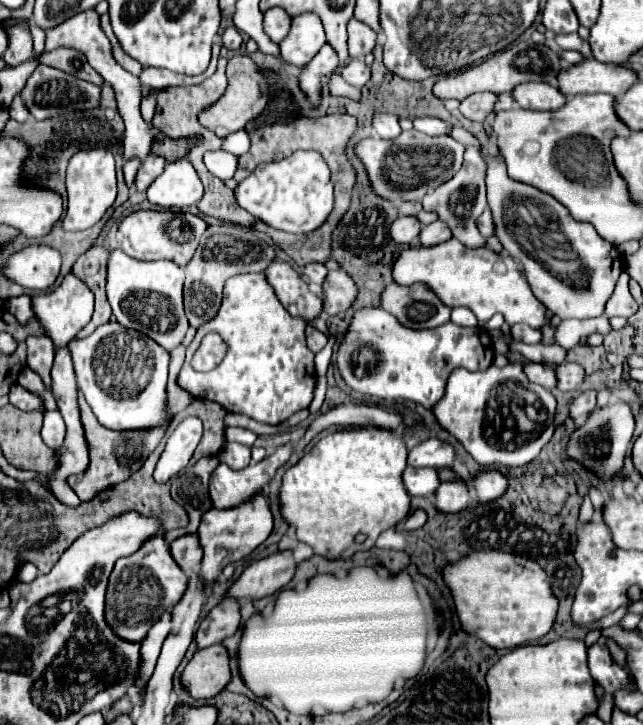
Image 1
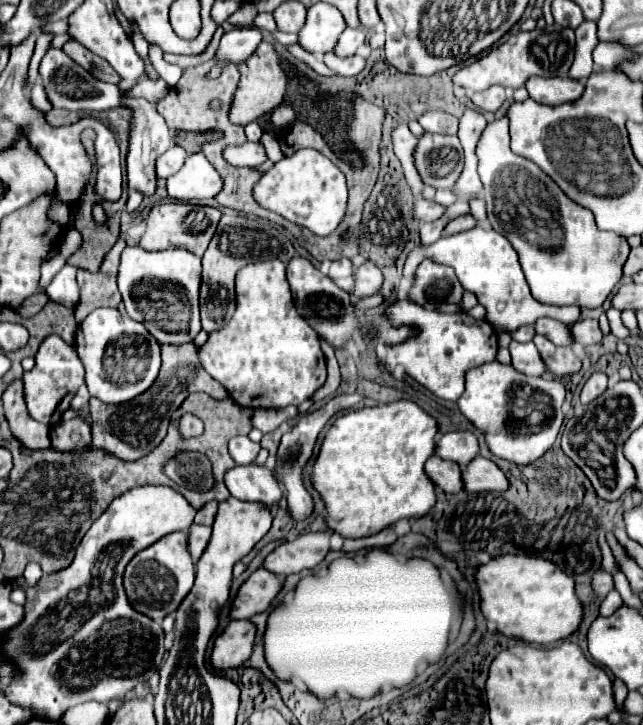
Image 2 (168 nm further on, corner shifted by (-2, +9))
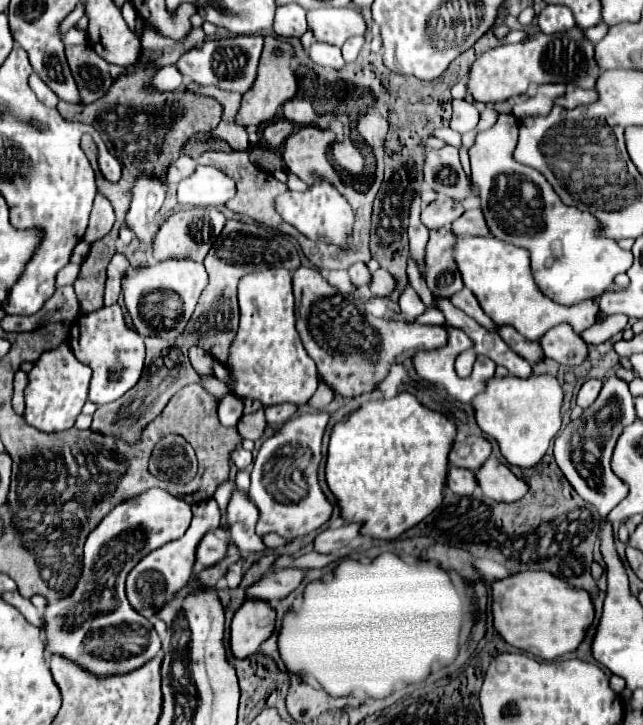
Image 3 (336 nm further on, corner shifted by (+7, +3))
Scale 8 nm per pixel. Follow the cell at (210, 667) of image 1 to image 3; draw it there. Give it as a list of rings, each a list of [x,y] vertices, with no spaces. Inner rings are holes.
[[[245,601],[231,621],[231,653],[237,659],[247,659],[257,653],[259,645],[273,633],[275,611],[263,601]]]

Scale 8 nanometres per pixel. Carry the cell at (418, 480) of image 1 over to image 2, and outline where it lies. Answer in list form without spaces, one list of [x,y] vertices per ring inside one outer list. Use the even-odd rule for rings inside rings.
[[[432,455],[426,463],[426,473],[444,493],[458,493],[464,489],[462,469],[458,463],[446,461],[438,455]]]

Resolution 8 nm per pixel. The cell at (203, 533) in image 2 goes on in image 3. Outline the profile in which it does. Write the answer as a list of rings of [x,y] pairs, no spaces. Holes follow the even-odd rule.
[[[209,531],[209,533],[205,533],[205,537],[197,545],[197,553],[195,553],[197,562],[195,560],[193,566],[194,575],[210,567],[204,565],[215,565],[225,555],[227,543],[229,543],[229,539],[221,531]]]

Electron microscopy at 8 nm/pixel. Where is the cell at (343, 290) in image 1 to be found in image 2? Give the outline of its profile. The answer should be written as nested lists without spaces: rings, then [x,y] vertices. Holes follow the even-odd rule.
[[[364,263],[362,267],[358,267],[354,271],[354,279],[356,279],[356,291],[354,297],[362,297],[362,295],[374,295],[380,291],[382,287],[382,271],[374,265],[374,263]]]

